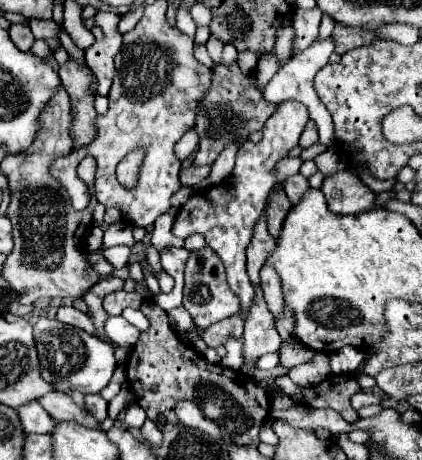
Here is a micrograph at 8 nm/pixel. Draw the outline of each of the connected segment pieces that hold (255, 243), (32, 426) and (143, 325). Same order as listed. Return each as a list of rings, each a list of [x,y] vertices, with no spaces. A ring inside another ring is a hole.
[[[262,214],[254,226],[254,234],[252,234],[252,240],[246,248],[246,270],[248,270],[248,276],[250,276],[250,282],[252,286],[260,286],[260,268],[264,266],[268,254],[276,248],[276,240],[268,234],[268,228],[266,228],[266,214]]]
[[[28,402],[18,412],[26,434],[52,434],[56,428],[56,420],[38,402]]]
[[[128,308],[128,310],[122,312],[122,316],[124,316],[130,324],[134,324],[140,332],[144,332],[144,330],[148,328],[148,318],[146,318],[140,310],[132,310],[132,308]]]

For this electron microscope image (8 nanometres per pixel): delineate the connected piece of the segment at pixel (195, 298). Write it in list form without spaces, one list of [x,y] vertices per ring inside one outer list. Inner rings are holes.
[[[210,246],[190,252],[190,258],[188,258],[186,270],[184,270],[184,302],[182,302],[182,306],[192,314],[194,322],[200,330],[206,330],[208,326],[240,312],[240,300],[228,286],[224,264]]]

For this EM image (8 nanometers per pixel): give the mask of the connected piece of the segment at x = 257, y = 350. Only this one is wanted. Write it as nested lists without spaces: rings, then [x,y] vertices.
[[[256,288],[256,298],[252,304],[252,316],[248,316],[246,326],[244,326],[246,362],[258,360],[266,352],[278,352],[280,344],[282,344],[282,340],[272,326],[272,314],[266,308],[262,290]]]

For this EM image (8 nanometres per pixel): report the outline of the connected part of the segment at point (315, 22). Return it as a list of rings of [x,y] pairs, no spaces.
[[[298,8],[294,14],[294,30],[296,30],[296,38],[294,38],[294,48],[298,48],[298,52],[302,48],[308,48],[316,36],[318,36],[318,26],[320,26],[320,18],[322,12],[318,8],[310,8],[310,10],[302,10]]]

